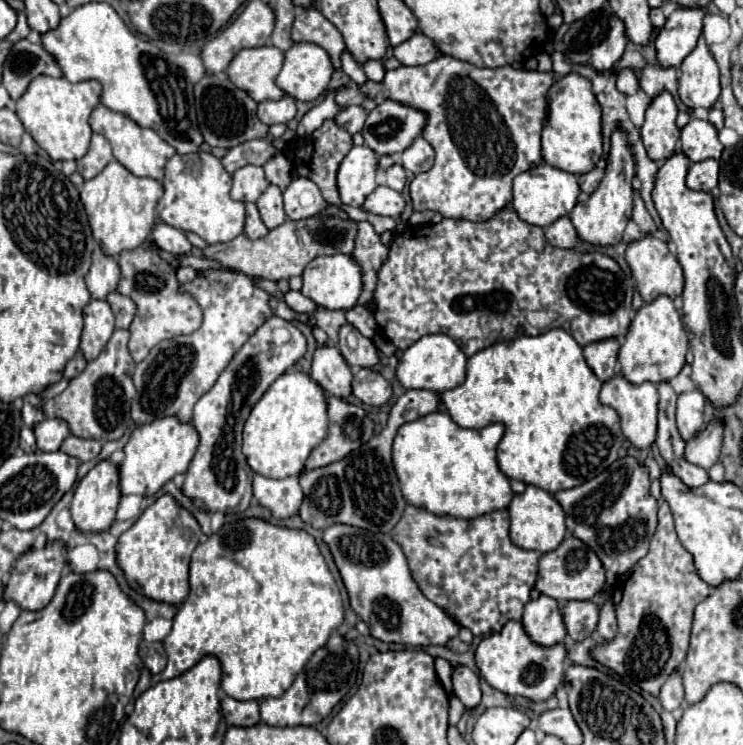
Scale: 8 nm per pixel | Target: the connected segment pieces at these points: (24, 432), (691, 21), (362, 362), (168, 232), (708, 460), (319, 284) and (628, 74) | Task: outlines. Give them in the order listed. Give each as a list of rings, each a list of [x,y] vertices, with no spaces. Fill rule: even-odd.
[[[23,427],[21,429],[21,441],[19,441],[19,445],[21,445],[21,449],[25,453],[35,453],[37,451],[37,443],[35,443],[33,429],[29,429],[29,427]]]
[[[679,5],[669,17],[665,27],[655,39],[657,59],[661,67],[679,67],[681,61],[693,51],[701,33],[707,11],[703,7]]]
[[[343,325],[339,331],[339,351],[351,367],[373,369],[379,363],[379,351],[375,349],[373,341],[363,337],[351,325]]]
[[[159,223],[153,229],[153,239],[155,239],[157,247],[161,247],[169,253],[175,253],[175,255],[191,253],[191,249],[193,249],[193,245],[189,243],[187,235],[181,229],[175,229],[175,227],[165,225],[165,223]]]
[[[713,425],[703,429],[697,437],[693,437],[685,445],[683,457],[693,465],[709,469],[713,463],[717,463],[719,449],[721,449],[721,425]]]
[[[341,253],[331,257],[317,257],[303,271],[301,293],[325,309],[351,309],[357,305],[361,293],[359,265],[351,259],[351,255],[341,255]]]
[[[623,69],[617,75],[617,89],[625,95],[635,95],[641,87],[639,87],[639,79],[635,77],[635,73],[631,69]]]

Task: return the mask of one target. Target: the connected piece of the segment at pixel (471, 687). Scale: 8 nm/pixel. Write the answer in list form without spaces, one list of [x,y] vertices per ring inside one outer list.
[[[457,665],[453,671],[453,693],[461,699],[465,709],[475,709],[481,703],[479,677],[475,671]]]

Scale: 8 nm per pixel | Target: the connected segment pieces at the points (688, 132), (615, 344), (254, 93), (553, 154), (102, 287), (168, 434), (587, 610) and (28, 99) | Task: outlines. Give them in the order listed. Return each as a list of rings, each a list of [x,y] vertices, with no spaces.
[[[691,119],[681,129],[681,151],[689,157],[689,161],[705,161],[719,159],[723,153],[723,145],[719,143],[717,129],[705,119]]]
[[[605,339],[605,341],[597,341],[597,343],[583,347],[585,361],[601,383],[609,381],[609,377],[613,377],[613,373],[617,369],[619,347],[621,347],[621,343],[617,339]]]
[[[271,45],[239,51],[227,67],[229,81],[243,89],[257,103],[281,99],[285,93],[275,85],[275,77],[283,67],[283,51]]]
[[[569,73],[553,83],[547,95],[547,119],[543,125],[543,161],[561,171],[589,173],[603,155],[601,149],[601,107],[591,91],[591,81],[579,73]]]
[[[95,247],[93,251],[93,263],[85,277],[87,289],[91,291],[93,299],[105,299],[107,293],[117,289],[117,283],[121,279],[119,263],[115,257],[107,255],[101,247]]]
[[[163,417],[149,425],[135,427],[127,445],[125,459],[119,465],[119,489],[123,495],[155,495],[175,475],[185,473],[195,455],[199,435],[191,423],[179,423],[175,417]]]
[[[565,601],[561,603],[561,615],[567,627],[567,635],[573,641],[583,641],[597,627],[599,605],[593,601]]]
[[[35,77],[29,83],[29,89],[17,99],[17,117],[25,125],[27,133],[35,139],[35,143],[49,153],[55,161],[81,159],[87,153],[91,127],[87,123],[89,113],[99,103],[101,85],[97,81],[79,81],[71,83],[65,77]]]

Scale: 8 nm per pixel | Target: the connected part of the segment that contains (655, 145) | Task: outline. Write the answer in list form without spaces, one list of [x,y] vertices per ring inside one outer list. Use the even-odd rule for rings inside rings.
[[[669,93],[657,95],[647,107],[645,123],[641,127],[641,141],[651,161],[659,163],[675,155],[679,141],[679,127],[675,119],[677,107]]]

